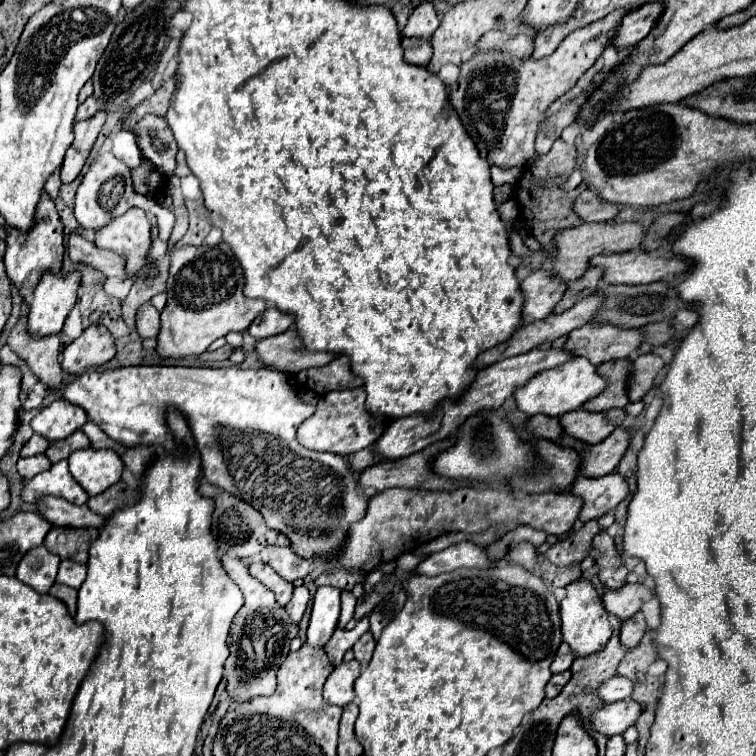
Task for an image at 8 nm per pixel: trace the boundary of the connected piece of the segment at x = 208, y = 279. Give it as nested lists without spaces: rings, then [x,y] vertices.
[[[228,244],[220,246],[184,246],[170,248],[170,276],[168,276],[168,304],[162,310],[162,328],[158,336],[158,354],[166,358],[202,354],[216,338],[226,336],[228,332],[244,332],[256,316],[266,310],[264,300],[250,300],[242,294],[244,274],[242,266],[236,260]]]

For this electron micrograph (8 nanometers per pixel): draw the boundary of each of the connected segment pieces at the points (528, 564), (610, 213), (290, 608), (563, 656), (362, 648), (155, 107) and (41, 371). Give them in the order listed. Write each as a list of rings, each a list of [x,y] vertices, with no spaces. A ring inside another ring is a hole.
[[[520,542],[514,550],[508,552],[508,562],[520,564],[520,566],[524,566],[528,570],[532,570],[534,558],[536,558],[536,548],[530,542]]]
[[[584,190],[574,200],[574,212],[584,222],[606,222],[618,214],[618,208],[608,202],[596,200],[596,194],[592,190]]]
[[[306,586],[294,588],[292,600],[286,604],[286,612],[290,614],[290,618],[292,618],[294,622],[300,622],[300,620],[302,620],[304,610],[306,610],[306,606],[308,606],[308,600],[310,600],[310,594],[308,594],[308,588],[306,588]]]
[[[562,642],[560,648],[558,648],[558,652],[556,652],[556,658],[552,662],[552,672],[554,674],[556,672],[564,672],[564,670],[568,670],[572,666],[572,662],[574,662],[574,656],[570,652],[570,646],[566,642]]]
[[[366,632],[366,634],[362,634],[360,636],[360,640],[354,644],[354,658],[362,664],[362,666],[366,666],[368,662],[370,662],[370,658],[372,658],[372,652],[374,652],[374,646],[376,646],[376,642],[374,642],[374,638],[372,638],[372,634],[370,632]]]
[[[170,80],[166,86],[162,86],[160,90],[156,90],[154,96],[150,96],[140,108],[136,108],[130,118],[126,118],[126,122],[122,124],[124,130],[130,130],[142,116],[146,114],[156,114],[156,116],[166,116],[166,110],[170,106],[170,98],[174,92],[174,80]]]
[[[22,302],[18,324],[8,334],[8,346],[28,362],[32,372],[40,378],[40,382],[48,390],[54,390],[62,384],[62,368],[58,364],[60,354],[58,334],[34,338],[28,332],[26,320],[28,320],[28,304]]]

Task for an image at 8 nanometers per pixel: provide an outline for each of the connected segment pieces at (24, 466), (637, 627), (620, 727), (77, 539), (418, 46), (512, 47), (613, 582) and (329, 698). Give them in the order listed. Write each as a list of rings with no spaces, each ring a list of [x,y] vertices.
[[[36,454],[36,456],[30,456],[30,458],[20,458],[18,460],[18,474],[24,478],[24,480],[30,480],[34,478],[38,472],[44,472],[48,470],[52,464],[50,460],[46,458],[46,454]]]
[[[638,612],[638,614],[634,614],[632,618],[628,618],[622,624],[622,628],[620,628],[620,642],[628,650],[632,650],[640,642],[640,638],[644,636],[644,632],[646,632],[646,620],[644,620],[642,612]]]
[[[632,698],[618,700],[614,704],[606,704],[590,716],[590,724],[596,732],[604,736],[622,734],[628,726],[632,726],[640,716],[640,704]]]
[[[52,528],[46,536],[46,548],[50,552],[56,554],[56,534],[66,534],[66,552],[68,552],[68,558],[74,560],[74,562],[80,562],[80,564],[86,564],[88,560],[88,546],[90,542],[98,536],[98,530],[96,528]]]
[[[404,38],[402,46],[404,46],[404,60],[410,62],[410,64],[426,66],[430,62],[430,58],[432,58],[432,44],[430,44],[430,40]]]
[[[518,24],[510,32],[506,32],[506,30],[486,32],[478,40],[478,50],[480,52],[484,52],[484,50],[502,50],[502,52],[510,52],[518,58],[528,58],[532,54],[532,48],[534,48],[536,34],[538,32],[530,26],[526,26],[526,24]]]
[[[600,532],[594,536],[592,540],[592,554],[594,554],[594,560],[600,568],[598,572],[598,578],[600,582],[604,582],[608,588],[620,588],[624,584],[624,580],[616,580],[614,574],[620,570],[620,568],[626,568],[630,572],[630,568],[636,564],[634,558],[622,558],[616,548],[614,548],[614,540],[606,534],[606,532]]]
[[[356,660],[342,662],[334,668],[324,684],[324,700],[334,706],[346,706],[354,700],[354,680],[360,676],[362,668]]]

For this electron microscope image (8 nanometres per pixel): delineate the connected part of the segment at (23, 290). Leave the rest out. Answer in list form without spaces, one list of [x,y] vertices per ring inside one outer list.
[[[46,192],[40,196],[40,204],[36,206],[36,222],[28,232],[16,232],[16,228],[6,226],[6,274],[10,282],[18,288],[20,296],[30,296],[40,282],[42,274],[52,268],[62,268],[62,256],[64,256],[64,244],[62,244],[62,222],[58,218],[58,212],[54,208],[54,202]]]

